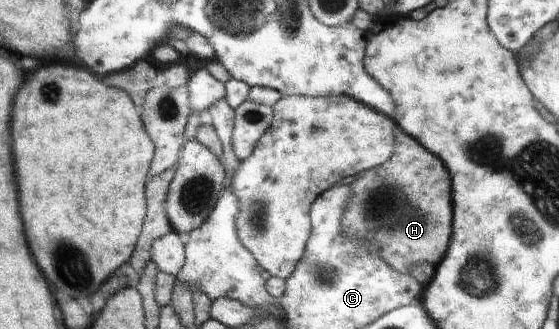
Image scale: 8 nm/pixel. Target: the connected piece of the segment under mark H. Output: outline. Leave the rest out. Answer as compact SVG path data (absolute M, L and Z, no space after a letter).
M399 126L393 129L396 150L391 159L379 167L368 169L357 176L351 187L351 197L345 207L343 221L345 235L351 239L367 239L379 245L379 255L395 271L407 274L413 265L420 262L437 263L443 251L448 249L451 237L451 215L455 215L455 205L451 205L451 181L439 156L425 148L418 140L406 134Z

